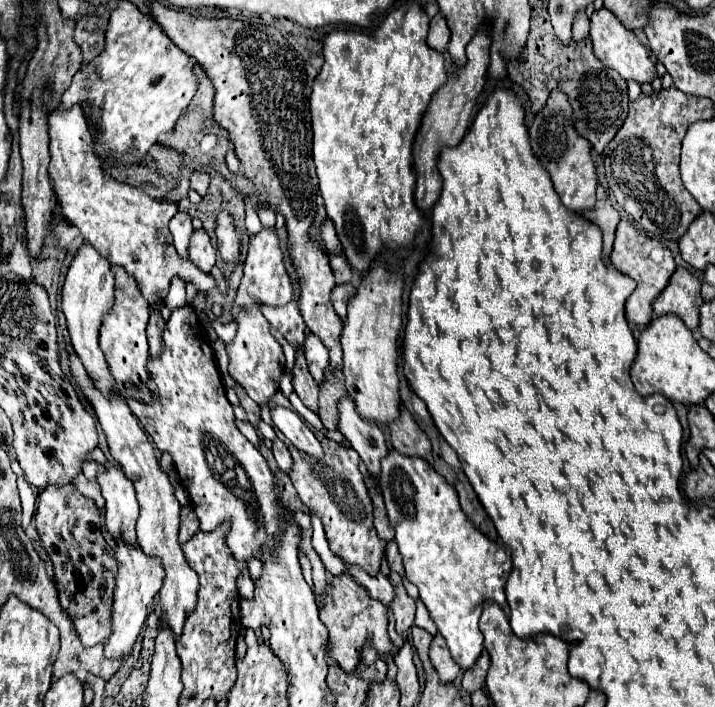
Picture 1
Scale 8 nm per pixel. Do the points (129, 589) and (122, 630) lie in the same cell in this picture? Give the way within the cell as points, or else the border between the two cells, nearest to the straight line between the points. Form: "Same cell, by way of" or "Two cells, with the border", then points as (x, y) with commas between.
Same cell, by way of (124, 618)

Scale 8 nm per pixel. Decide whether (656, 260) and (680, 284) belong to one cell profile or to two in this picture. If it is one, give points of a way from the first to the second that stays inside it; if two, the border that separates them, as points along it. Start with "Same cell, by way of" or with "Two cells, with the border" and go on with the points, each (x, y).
Two cells, with the border (655, 316), (652, 307), (653, 302), (657, 299), (657, 296), (660, 296), (666, 290), (671, 281), (671, 276), (673, 276), (678, 267)

